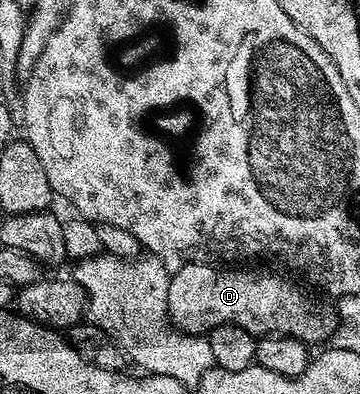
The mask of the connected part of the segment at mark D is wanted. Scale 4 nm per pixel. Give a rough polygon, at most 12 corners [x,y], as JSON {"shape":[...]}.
{"shape":[[189,262],[165,307],[183,334],[332,339],[335,318],[296,281]]}

